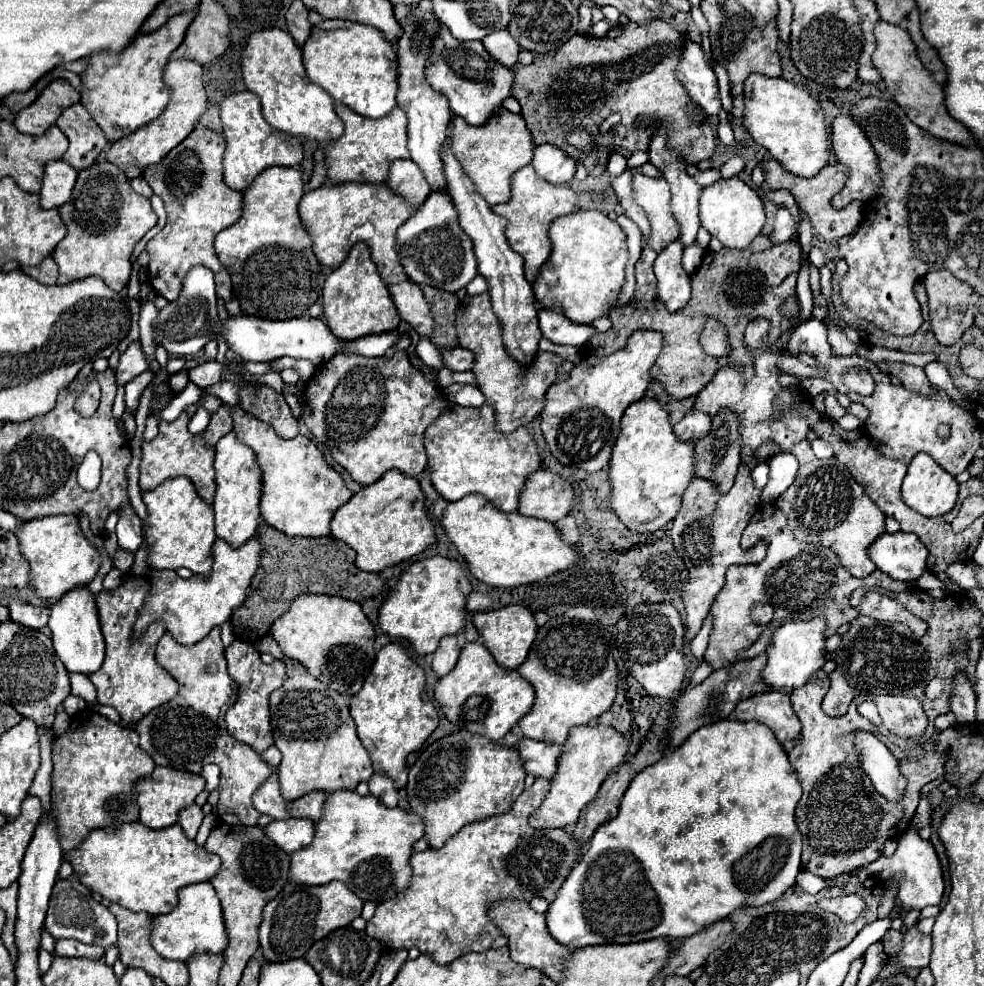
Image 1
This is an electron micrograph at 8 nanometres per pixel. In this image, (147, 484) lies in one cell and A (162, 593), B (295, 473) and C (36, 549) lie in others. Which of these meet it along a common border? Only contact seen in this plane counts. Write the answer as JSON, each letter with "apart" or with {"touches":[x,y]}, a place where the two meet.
{"A":"apart","B":{"touches":[232,418]},"C":"apart"}

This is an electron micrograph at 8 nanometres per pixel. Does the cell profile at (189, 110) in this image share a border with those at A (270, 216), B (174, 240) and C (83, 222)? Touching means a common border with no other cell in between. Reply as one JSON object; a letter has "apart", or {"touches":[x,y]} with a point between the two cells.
{"A":"apart","B":{"touches":[170,149]},"C":{"touches":[118,168]}}

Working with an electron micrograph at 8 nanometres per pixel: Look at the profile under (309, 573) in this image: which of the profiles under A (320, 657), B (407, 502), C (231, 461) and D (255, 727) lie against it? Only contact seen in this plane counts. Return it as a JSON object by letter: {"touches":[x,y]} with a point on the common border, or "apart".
{"A":{"touches":[314,594]},"B":{"touches":[355,555]},"C":{"touches":[257,528]},"D":{"touches":[243,640]}}

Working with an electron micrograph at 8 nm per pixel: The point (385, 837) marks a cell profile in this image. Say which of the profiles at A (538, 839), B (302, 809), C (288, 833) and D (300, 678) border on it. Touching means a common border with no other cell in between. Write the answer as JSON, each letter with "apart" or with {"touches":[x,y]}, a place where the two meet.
{"A":{"touches":[407,886]},"B":{"touches":[323,808]},"C":{"touches":[309,844]},"D":{"touches":[343,789]}}

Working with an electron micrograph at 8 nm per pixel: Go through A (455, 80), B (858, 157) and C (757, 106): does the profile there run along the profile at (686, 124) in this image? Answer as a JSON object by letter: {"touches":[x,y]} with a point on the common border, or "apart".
{"A":{"touches":[514,80]},"B":"apart","C":"apart"}

